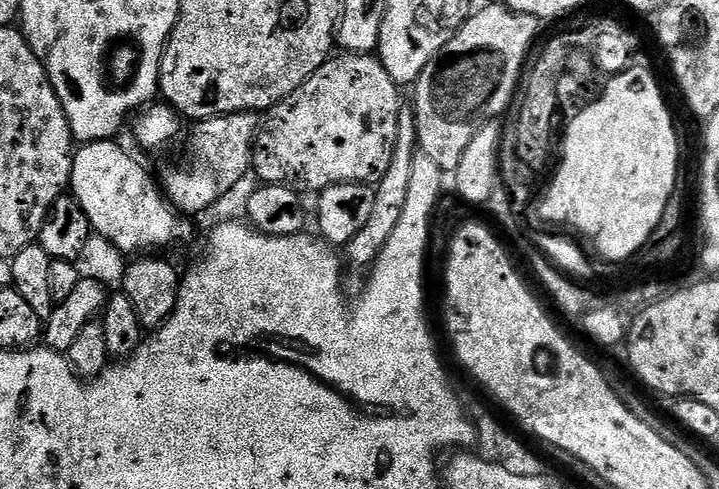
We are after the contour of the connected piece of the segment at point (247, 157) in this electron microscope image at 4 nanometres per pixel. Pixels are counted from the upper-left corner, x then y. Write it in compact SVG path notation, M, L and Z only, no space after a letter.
M230 112L201 120L192 132L192 153L185 164L168 168L162 179L162 191L177 213L192 216L216 204L252 167L252 148L256 144L258 116L254 112Z

